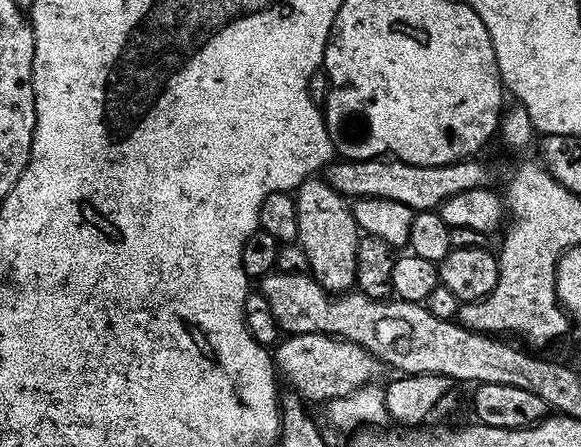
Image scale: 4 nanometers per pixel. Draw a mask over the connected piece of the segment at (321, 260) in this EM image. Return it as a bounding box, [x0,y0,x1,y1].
[295,180,362,295]

